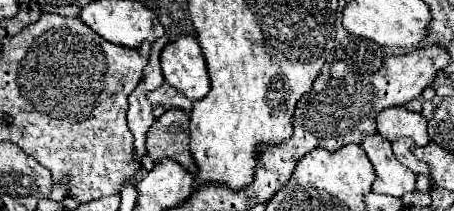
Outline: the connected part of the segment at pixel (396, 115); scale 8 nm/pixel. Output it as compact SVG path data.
M390 107L386 111L380 111L378 119L378 133L394 143L400 137L412 137L418 147L428 145L428 121L420 113L406 111L404 107Z

